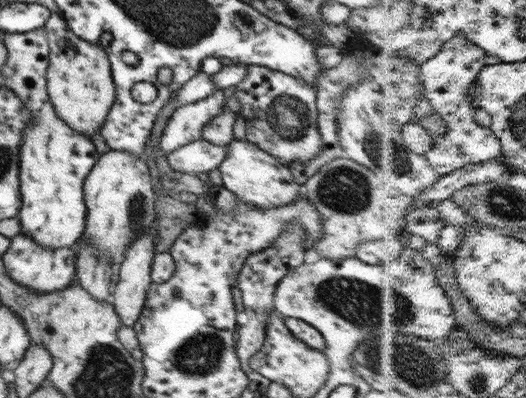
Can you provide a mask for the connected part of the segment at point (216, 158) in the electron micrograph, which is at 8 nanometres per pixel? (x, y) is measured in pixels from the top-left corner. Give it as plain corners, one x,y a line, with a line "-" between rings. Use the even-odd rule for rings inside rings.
201,140
180,146
165,157
176,175
195,175
197,172
209,172
219,168
225,153
227,153
227,146
215,146

